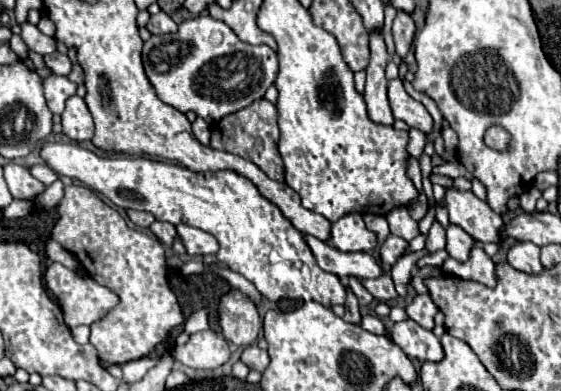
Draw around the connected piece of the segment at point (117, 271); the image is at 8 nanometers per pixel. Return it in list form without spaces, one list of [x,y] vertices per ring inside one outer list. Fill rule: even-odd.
[[[85,186],[65,188],[65,196],[59,204],[59,220],[51,238],[75,254],[95,282],[119,296],[119,304],[97,320],[97,324],[91,324],[91,338],[99,338],[99,342],[107,338],[107,342],[113,342],[115,354],[139,360],[163,342],[171,328],[183,324],[185,318],[167,284],[165,250],[161,242],[141,230],[129,228],[123,216],[93,194],[93,190]]]

